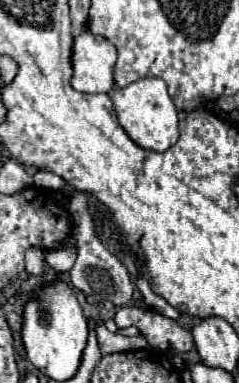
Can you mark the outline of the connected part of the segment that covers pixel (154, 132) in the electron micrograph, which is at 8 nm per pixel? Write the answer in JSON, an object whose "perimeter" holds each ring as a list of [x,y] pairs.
{"perimeter":[[[144,77],[124,89],[114,89],[112,101],[122,129],[138,147],[162,153],[178,141],[178,113],[168,95],[168,85],[162,79]]]}

